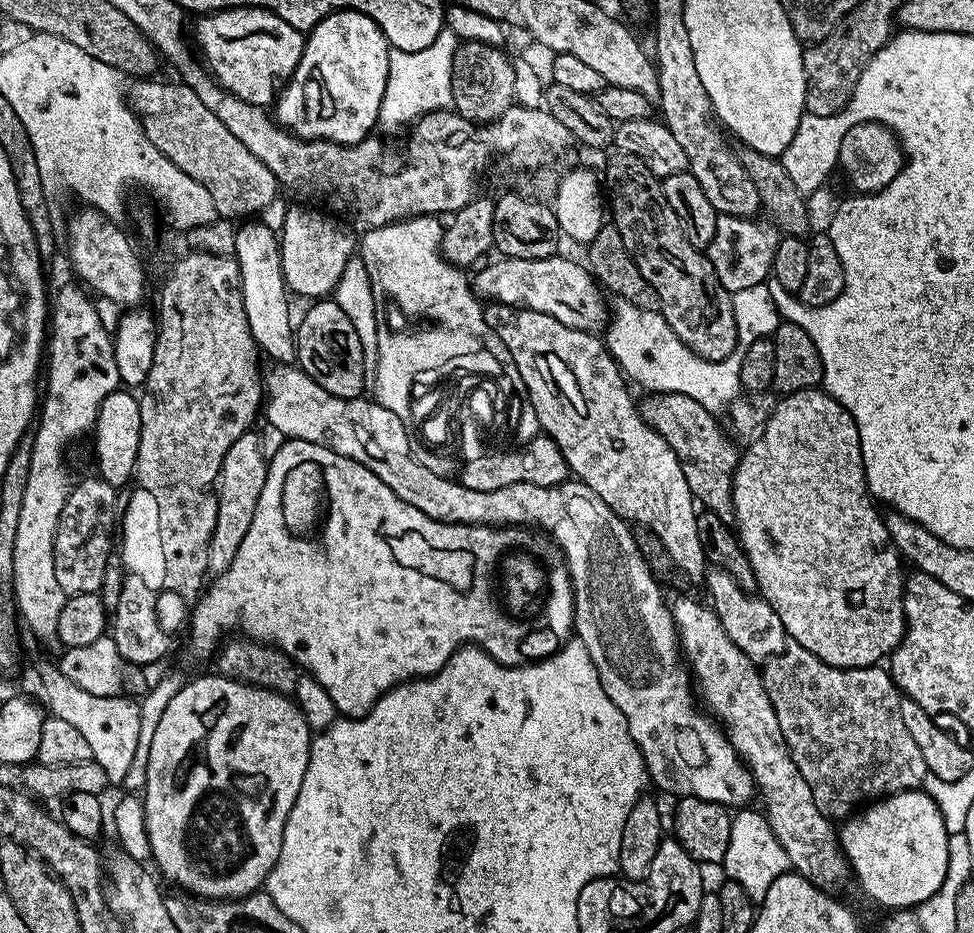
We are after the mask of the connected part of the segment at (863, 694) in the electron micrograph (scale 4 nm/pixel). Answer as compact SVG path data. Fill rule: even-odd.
M799 646L785 647L762 668L764 692L774 706L774 714L778 714L782 738L802 778L806 778L810 794L814 794L814 806L836 822L851 817L858 806L919 789L930 774L926 758L922 758L922 750L918 750L918 742L910 738L910 730L906 730L906 722L902 722L901 693L892 683L891 675L882 669L880 666L835 668Z

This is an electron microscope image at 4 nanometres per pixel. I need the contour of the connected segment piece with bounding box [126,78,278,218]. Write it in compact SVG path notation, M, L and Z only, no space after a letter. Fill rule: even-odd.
M133 79L126 92L128 104L133 114L140 119L146 138L150 138L150 142L154 142L154 146L158 146L158 150L162 150L162 154L166 154L166 158L178 166L178 170L190 174L194 182L206 186L210 198L214 200L217 217L255 217L278 196L278 183L274 174L250 150L246 150L246 146L242 146L242 142L238 142L238 138L234 138L234 134L230 134L230 130L226 130L226 126L222 126L222 122L218 122L210 110L206 110L206 105L199 100L198 94L194 94L194 90L190 90L183 82L163 84L156 79Z

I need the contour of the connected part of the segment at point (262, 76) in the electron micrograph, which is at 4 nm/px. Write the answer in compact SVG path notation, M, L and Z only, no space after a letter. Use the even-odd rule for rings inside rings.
M224 8L220 12L210 12L199 17L196 24L194 44L209 72L216 77L221 88L233 92L251 104L268 106L277 99L278 89L294 74L302 58L305 33L299 32L290 22L286 22L275 12L266 8Z

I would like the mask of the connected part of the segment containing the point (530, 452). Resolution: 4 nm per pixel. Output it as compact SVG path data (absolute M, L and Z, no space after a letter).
M537 434L529 444L524 444L521 448L512 448L509 452L488 452L485 456L467 460L463 461L459 469L461 472L458 472L458 479L462 486L470 486L470 490L502 490L502 486L514 486L518 482L554 486L564 483L570 476L562 450L549 436L543 434Z

